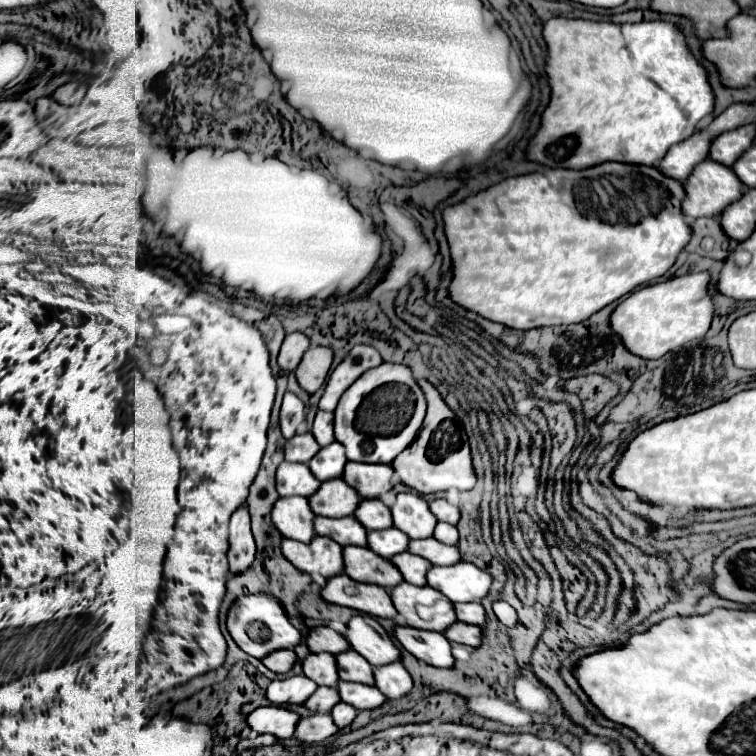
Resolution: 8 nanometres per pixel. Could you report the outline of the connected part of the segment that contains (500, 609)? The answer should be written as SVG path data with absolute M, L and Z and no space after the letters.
M494 601L494 613L496 613L496 617L506 625L506 627L514 627L516 625L516 621L518 621L518 617L516 617L516 611L514 611L514 607L510 607L508 603L504 603L504 601Z

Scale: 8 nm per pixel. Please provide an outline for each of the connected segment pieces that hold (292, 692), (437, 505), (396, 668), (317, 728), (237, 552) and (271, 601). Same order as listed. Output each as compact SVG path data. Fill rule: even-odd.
M294 675L288 679L276 679L268 685L266 689L266 699L272 705L288 705L288 703L304 703L314 691L318 689L318 685L310 679L306 679L304 675Z
M434 499L434 501L430 503L430 513L432 513L438 521L444 521L444 523L450 523L450 525L456 525L458 519L460 519L458 507L450 505L446 499Z
M388 663L374 667L374 685L388 699L400 699L412 689L412 677L402 663Z
M314 713L314 715L298 721L294 737L302 743L318 743L318 741L332 737L336 731L338 731L338 727L328 713Z
M240 507L232 515L228 533L228 571L230 575L240 575L250 569L256 553L254 537L250 531L250 515L246 507Z
M242 595L242 597L238 597L228 611L226 627L228 627L228 633L232 635L234 643L238 647L242 647L244 653L248 653L250 657L256 657L256 659L264 659L270 651L294 649L302 639L300 631L290 625L282 605L272 595Z

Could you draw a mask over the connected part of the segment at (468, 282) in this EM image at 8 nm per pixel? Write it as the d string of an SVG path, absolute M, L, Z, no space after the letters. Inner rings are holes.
M602 163L590 169L574 171L574 169L546 169L540 173L528 173L512 179L504 179L498 185L492 185L478 195L472 195L458 205L446 207L442 213L444 219L444 233L450 247L452 257L452 283L448 285L450 299L468 309L478 313L484 319L490 319L494 323L502 323L510 329L528 331L534 327L544 325L570 325L580 323L582 319L588 319L594 311L600 311L602 307L610 305L612 301L628 295L634 287L644 285L652 279L662 277L676 261L678 253L686 245L686 239L690 239L690 227L686 227L684 215L680 211L682 203L682 183L676 179L666 179L656 167L644 167L644 165L624 165L624 163Z

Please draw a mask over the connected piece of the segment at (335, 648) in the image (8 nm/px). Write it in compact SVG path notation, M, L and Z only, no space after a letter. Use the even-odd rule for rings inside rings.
M314 627L310 631L310 635L306 637L306 645L310 649L310 653L331 653L332 655L338 655L338 653L350 649L350 645L346 643L346 639L336 633L334 629L330 627Z

